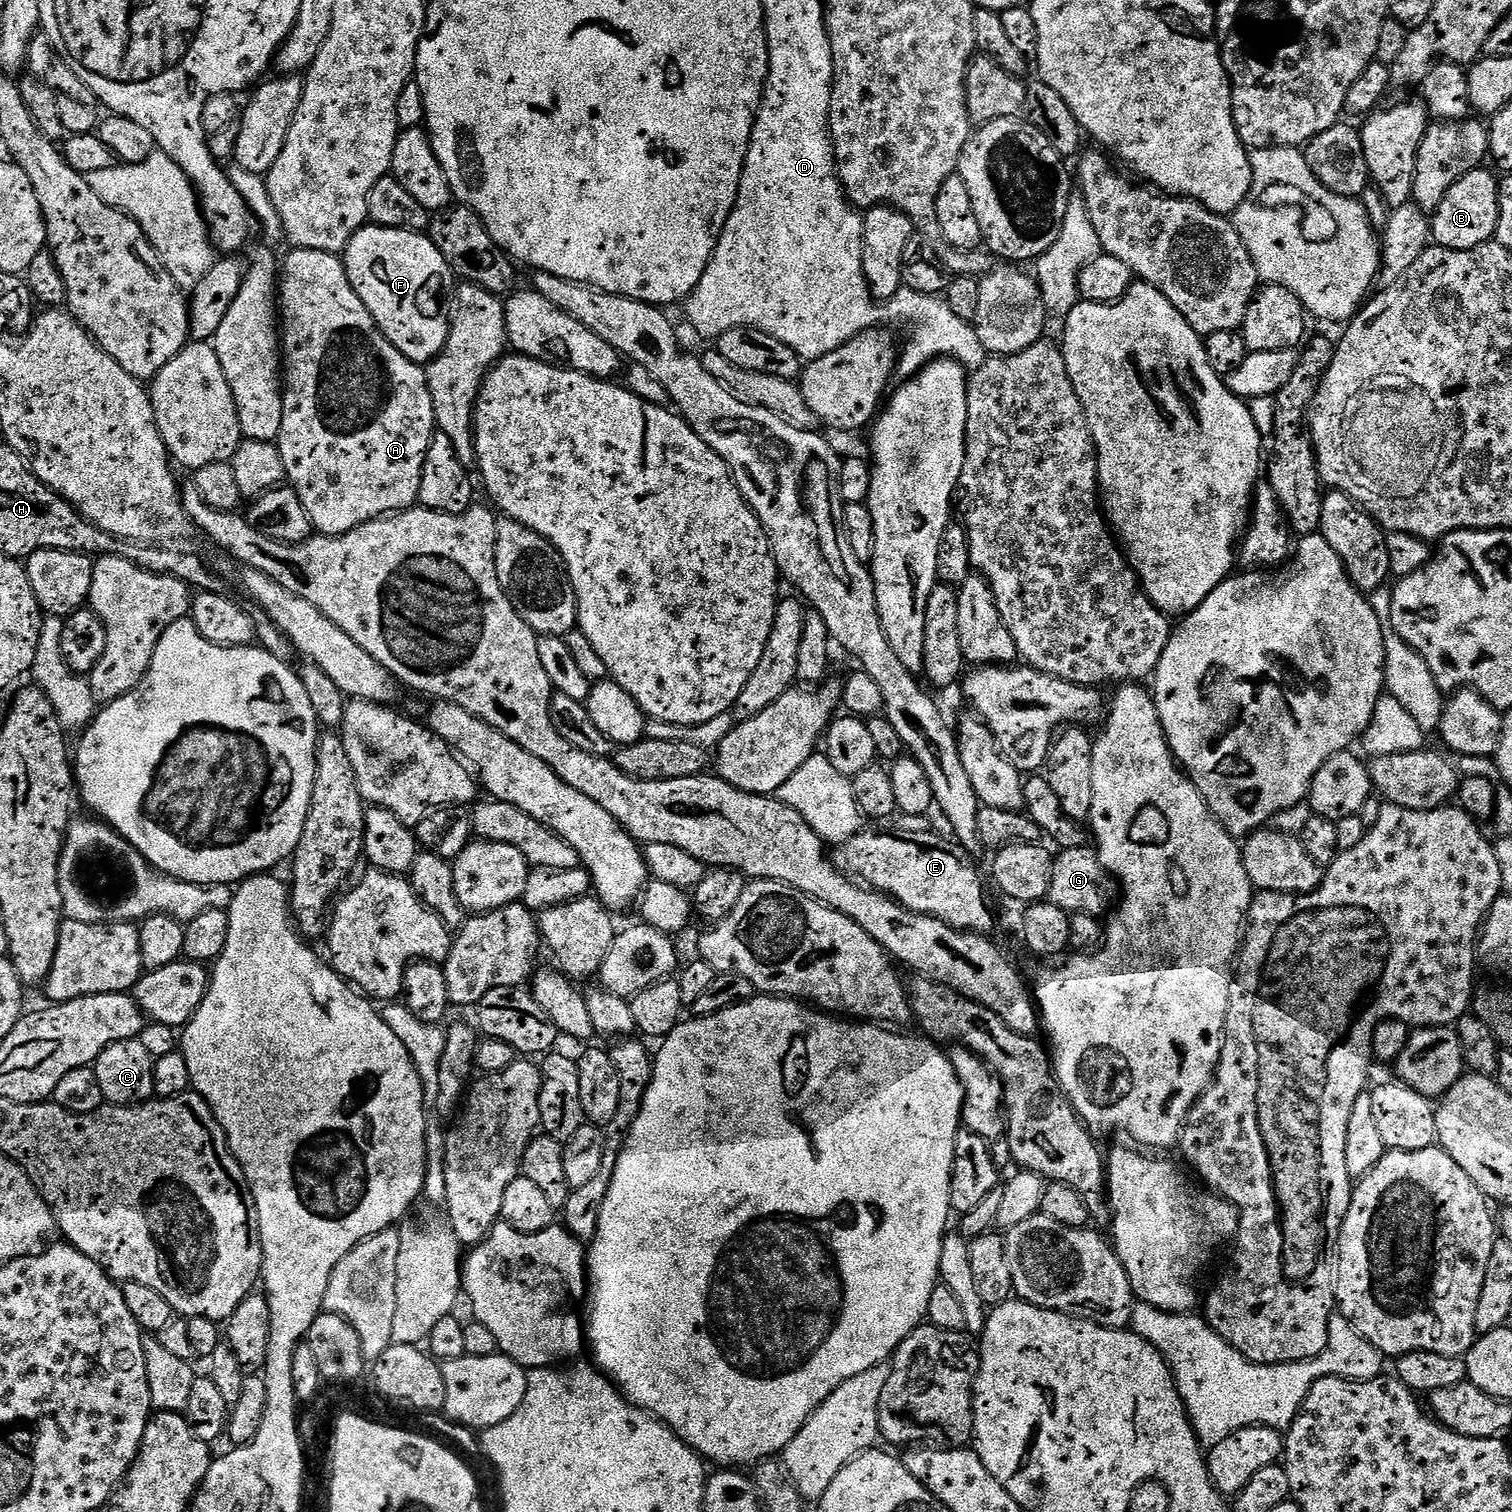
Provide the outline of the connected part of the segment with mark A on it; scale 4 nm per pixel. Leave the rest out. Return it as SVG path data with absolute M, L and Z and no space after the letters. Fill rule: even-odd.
M292 248L289 256L282 260L282 271L278 276L278 316L282 321L282 387L284 405L282 406L282 430L278 447L282 454L282 466L287 483L298 494L313 529L321 536L341 536L371 520L406 512L420 499L422 470L426 462L428 447L438 429L434 418L434 402L430 398L428 373L421 365L415 364L406 354L402 354L391 344L374 322L370 310L354 294L350 278L344 269L343 259L337 253L322 250Z

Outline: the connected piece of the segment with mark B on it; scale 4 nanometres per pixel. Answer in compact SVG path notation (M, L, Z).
M1488 166L1470 170L1466 174L1462 174L1462 178L1458 178L1458 182L1454 182L1454 186L1450 186L1450 190L1446 190L1446 198L1442 198L1438 210L1431 213L1431 243L1437 248L1446 250L1472 252L1474 246L1482 246L1495 237L1498 230L1499 213L1500 180L1497 173Z

